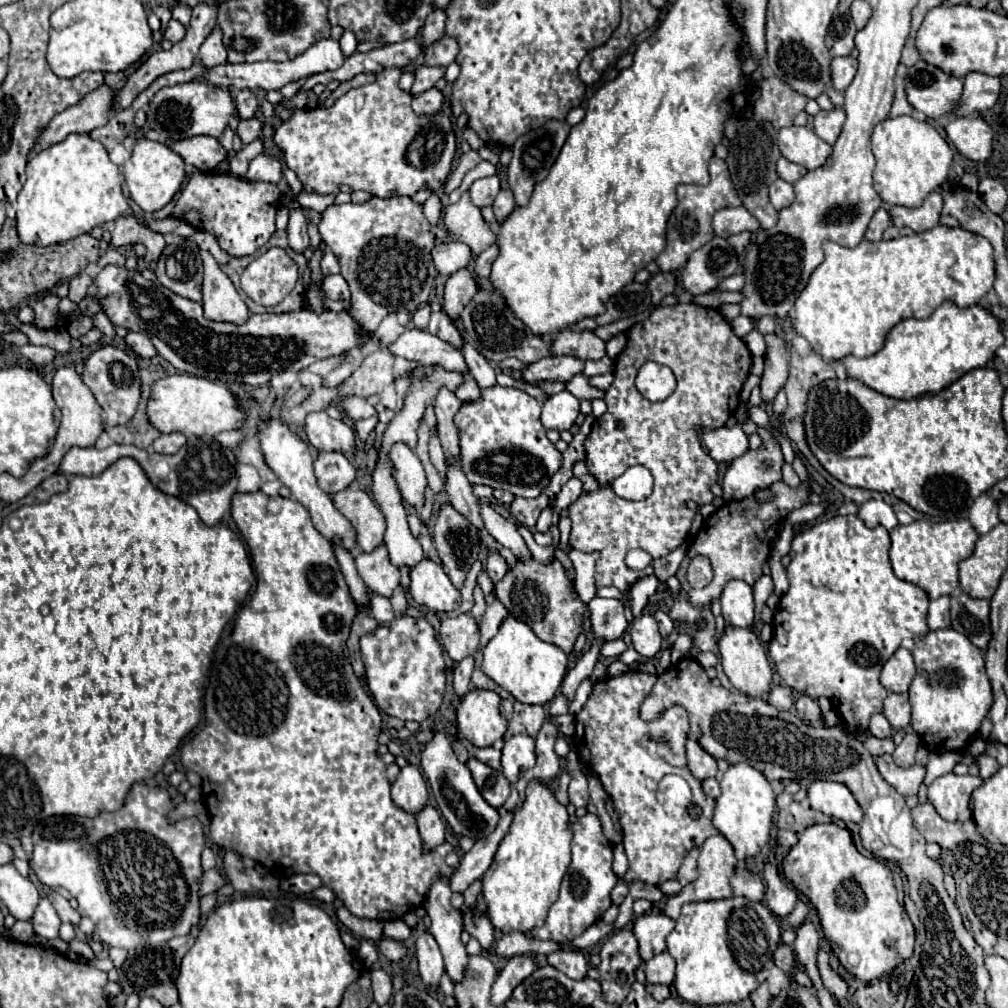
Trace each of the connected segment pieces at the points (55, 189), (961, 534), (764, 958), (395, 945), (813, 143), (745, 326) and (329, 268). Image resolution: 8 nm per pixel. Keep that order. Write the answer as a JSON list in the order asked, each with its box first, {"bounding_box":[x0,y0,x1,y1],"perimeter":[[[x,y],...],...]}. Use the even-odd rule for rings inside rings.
[{"bounding_box":[16,135,132,245],"perimeter":[[[68,135],[64,141],[40,151],[28,161],[26,181],[16,199],[16,231],[22,243],[52,245],[64,243],[92,231],[98,225],[116,221],[120,215],[132,215],[128,201],[122,195],[120,169],[110,161],[104,145],[90,135]]]},{"bounding_box":[890,519,978,599],"perimeter":[[[954,519],[942,523],[914,521],[910,525],[898,525],[890,537],[890,561],[896,577],[922,587],[930,599],[936,599],[940,595],[950,595],[958,587],[958,563],[972,555],[978,533],[968,519]]]},{"bounding_box":[666,897,778,1007],"perimeter":[[[730,897],[684,905],[674,931],[666,939],[668,953],[676,959],[674,987],[678,997],[698,1007],[746,999],[766,981],[778,943],[778,919],[762,903]]]},{"bounding_box":[378,939,408,961],"perimeter":[[[382,939],[380,943],[378,943],[378,949],[380,949],[380,953],[382,955],[386,955],[390,961],[402,961],[404,957],[406,957],[406,953],[408,953],[408,949],[406,949],[406,945],[402,943],[402,941],[394,941],[394,939]]]},{"bounding_box":[778,125,832,169],"perimeter":[[[796,125],[780,129],[778,147],[788,161],[806,169],[822,167],[828,161],[828,155],[832,155],[832,147],[824,143],[812,129]]]},{"bounding_box":[730,315,754,337],"perimeter":[[[738,315],[730,325],[738,337],[744,337],[754,329],[754,321],[750,317],[744,317],[744,315]]]},{"bounding_box":[320,253,340,277],"perimeter":[[[326,253],[326,255],[322,257],[320,267],[322,267],[322,275],[324,275],[324,277],[326,277],[326,275],[340,273],[339,263],[336,261],[336,257],[334,257],[332,253]]]}]

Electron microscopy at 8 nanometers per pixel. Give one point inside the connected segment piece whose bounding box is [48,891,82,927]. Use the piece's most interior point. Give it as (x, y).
(67, 914)

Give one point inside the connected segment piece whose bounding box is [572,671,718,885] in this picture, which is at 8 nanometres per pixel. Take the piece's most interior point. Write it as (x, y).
(630, 756)

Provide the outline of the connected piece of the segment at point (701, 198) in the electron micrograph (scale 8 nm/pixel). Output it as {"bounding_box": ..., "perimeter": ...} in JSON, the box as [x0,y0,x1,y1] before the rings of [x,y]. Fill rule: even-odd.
{"bounding_box":[656,157,742,273],"perimeter":[[[712,157],[710,165],[708,165],[708,171],[710,171],[710,183],[708,185],[704,185],[704,187],[702,185],[678,185],[678,189],[676,189],[678,205],[672,211],[670,219],[668,219],[666,249],[656,259],[660,271],[664,271],[664,273],[682,269],[686,265],[688,257],[714,237],[712,215],[718,209],[722,209],[722,207],[740,207],[742,205],[742,199],[736,195],[736,189],[732,187],[726,163],[718,157]]]}

